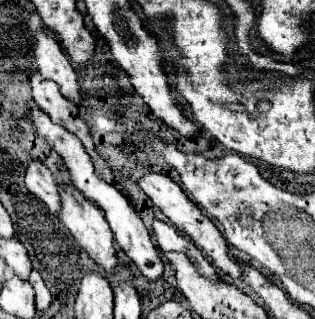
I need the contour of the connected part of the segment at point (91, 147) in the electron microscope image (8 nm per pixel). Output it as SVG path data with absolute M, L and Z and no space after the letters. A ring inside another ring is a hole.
M34 74L32 80L30 80L30 86L32 86L32 96L34 96L34 102L40 106L42 112L46 112L50 116L52 122L64 126L68 132L72 132L76 138L82 140L86 152L90 154L92 162L94 162L94 168L96 168L96 174L102 176L108 184L116 186L120 192L124 192L124 188L116 182L110 166L100 158L100 154L96 152L96 144L90 136L90 130L86 126L86 122L80 118L78 114L78 106L68 102L62 94L60 94L60 88L56 88L56 84L44 80L40 74Z

